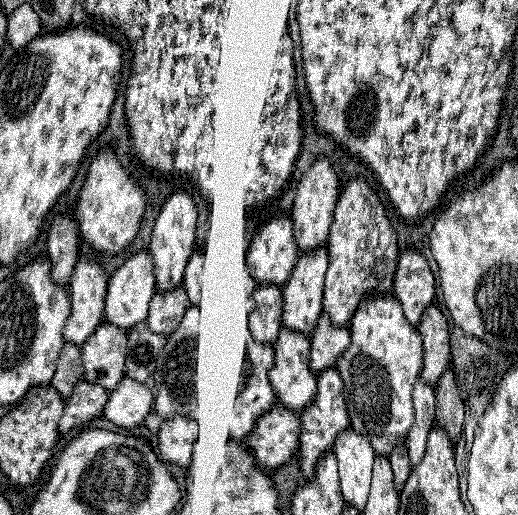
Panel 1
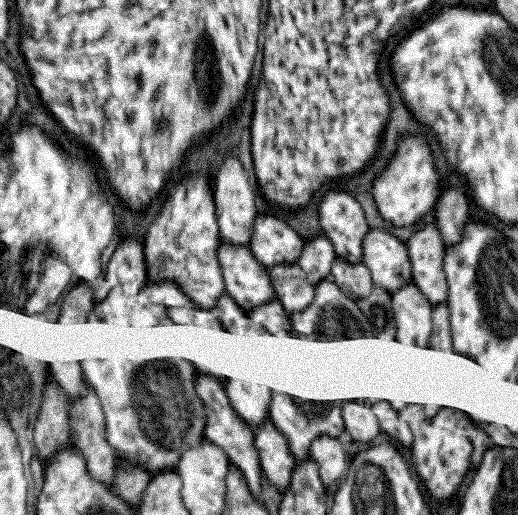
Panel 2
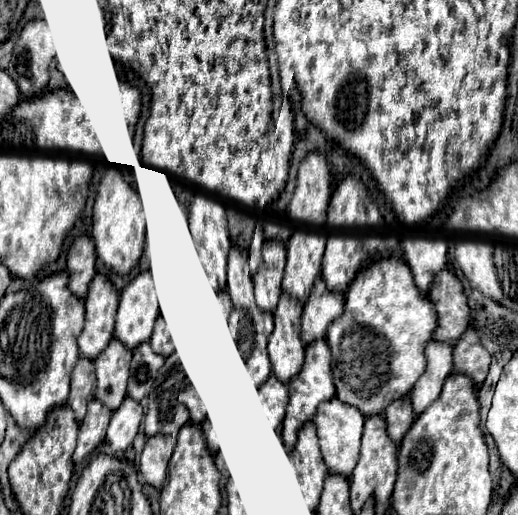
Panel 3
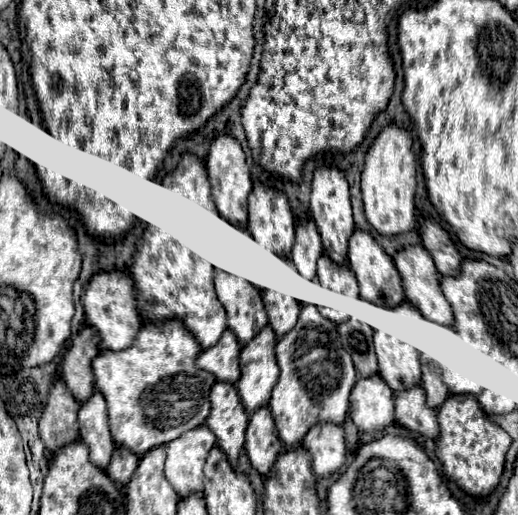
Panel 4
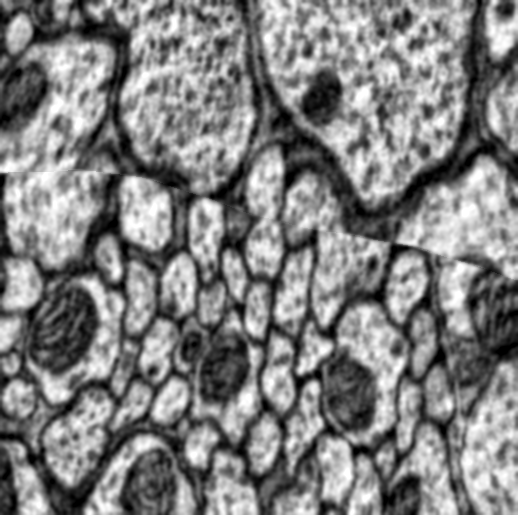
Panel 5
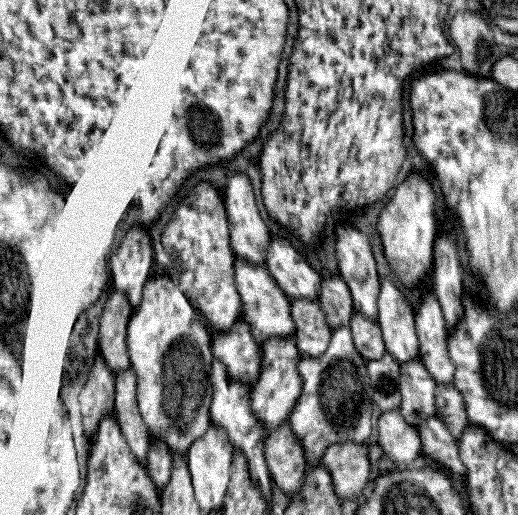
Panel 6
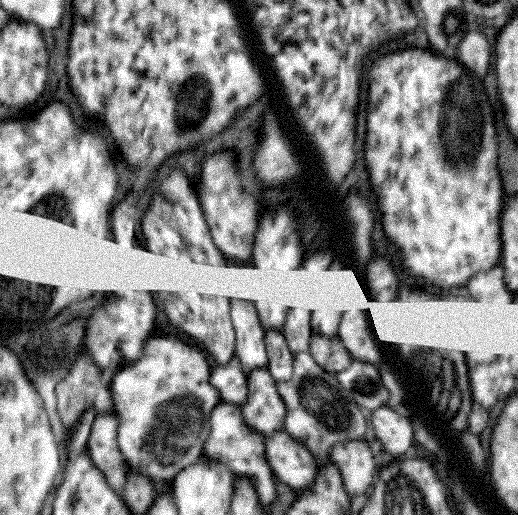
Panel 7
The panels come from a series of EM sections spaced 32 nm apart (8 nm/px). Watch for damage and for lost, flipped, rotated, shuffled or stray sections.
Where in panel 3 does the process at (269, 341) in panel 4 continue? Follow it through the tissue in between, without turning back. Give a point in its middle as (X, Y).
(286, 353)

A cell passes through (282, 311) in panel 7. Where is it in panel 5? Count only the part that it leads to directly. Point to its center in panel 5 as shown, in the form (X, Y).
(266, 247)

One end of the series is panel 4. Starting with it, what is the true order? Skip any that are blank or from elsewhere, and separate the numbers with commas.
4, 5, 2, 1, 3, 6, 7

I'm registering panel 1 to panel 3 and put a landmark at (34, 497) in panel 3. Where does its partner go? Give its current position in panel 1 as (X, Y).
(14, 460)

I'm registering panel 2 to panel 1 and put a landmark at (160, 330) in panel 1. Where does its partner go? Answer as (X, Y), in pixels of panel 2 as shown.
(361, 295)

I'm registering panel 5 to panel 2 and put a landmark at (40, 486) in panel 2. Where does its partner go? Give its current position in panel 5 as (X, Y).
(448, 452)

